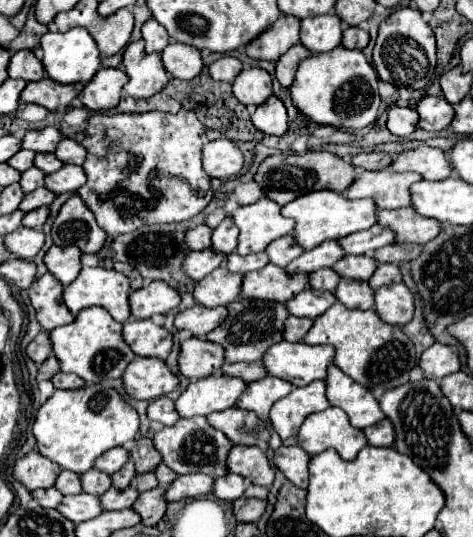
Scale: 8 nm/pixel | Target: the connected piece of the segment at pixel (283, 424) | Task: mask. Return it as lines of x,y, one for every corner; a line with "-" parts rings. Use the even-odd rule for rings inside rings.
325,380
311,382
303,388
293,388
291,394
277,400
269,412
275,432
281,440
297,436
303,420
313,414
327,410
331,404
325,398

